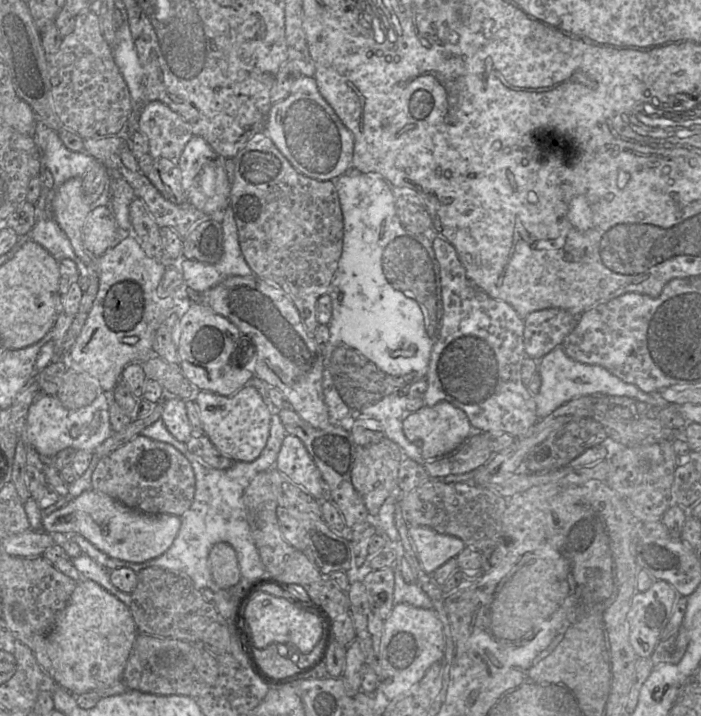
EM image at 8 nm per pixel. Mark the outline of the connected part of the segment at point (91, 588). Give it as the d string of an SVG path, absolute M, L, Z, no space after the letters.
M82 579L57 615L53 628L37 642L33 652L40 667L60 687L77 696L122 680L138 633L127 605L98 583Z

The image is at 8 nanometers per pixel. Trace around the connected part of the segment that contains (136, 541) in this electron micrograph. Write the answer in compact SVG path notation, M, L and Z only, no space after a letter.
M93 489L83 492L42 519L42 530L45 532L81 535L110 557L132 563L161 556L172 545L180 527L178 516L138 512Z

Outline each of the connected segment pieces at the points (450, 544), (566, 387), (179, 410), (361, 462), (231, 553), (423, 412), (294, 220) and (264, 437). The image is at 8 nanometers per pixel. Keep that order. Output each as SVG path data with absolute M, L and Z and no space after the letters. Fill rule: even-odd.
M409 526L408 536L421 566L428 574L433 574L444 563L456 558L466 547L461 539L424 526Z
M562 346L554 348L538 361L538 374L541 377L541 387L535 396L538 420L544 419L568 401L582 396L627 396L659 408L668 404L659 403L651 393L646 393L637 386L621 380L602 366L573 360L564 352Z
M169 398L162 402L161 420L171 435L180 442L187 443L194 429L188 419L185 401Z
M385 437L377 444L357 447L351 482L371 516L377 516L385 500L397 492L398 470L405 458L401 448Z
M225 542L215 544L209 553L210 572L221 589L231 589L241 579L237 555L233 547Z
M448 402L425 405L416 412L408 413L403 419L402 429L407 440L419 449L424 460L436 459L453 452L475 431L467 415Z
M264 132L254 134L233 160L235 170L230 188L230 206L242 255L256 277L288 294L299 312L305 331L314 337L320 325L316 319L317 300L328 293L343 249L343 214L335 182L321 181L299 173ZM266 223L279 223L283 231L290 230L290 242L280 249L272 249L264 231Z
M248 384L231 396L200 391L195 403L202 433L219 452L234 462L253 462L260 456L269 437L271 413L255 387Z

